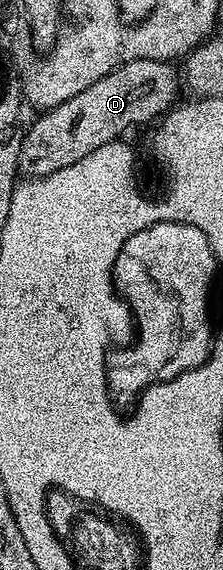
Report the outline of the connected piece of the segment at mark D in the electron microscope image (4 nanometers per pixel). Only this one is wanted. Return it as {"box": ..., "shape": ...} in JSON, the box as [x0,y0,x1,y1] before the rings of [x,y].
{"box":[20,59,180,174],"shape":[[[140,59],[124,63],[104,75],[104,79],[96,79],[88,91],[80,91],[80,95],[68,99],[59,109],[43,112],[22,138],[20,161],[24,169],[26,165],[27,174],[54,173],[96,151],[96,147],[119,140],[125,129],[133,130],[139,124],[137,121],[145,115],[146,109],[161,114],[162,105],[168,104],[180,90],[180,73],[174,68],[168,61]]]}

